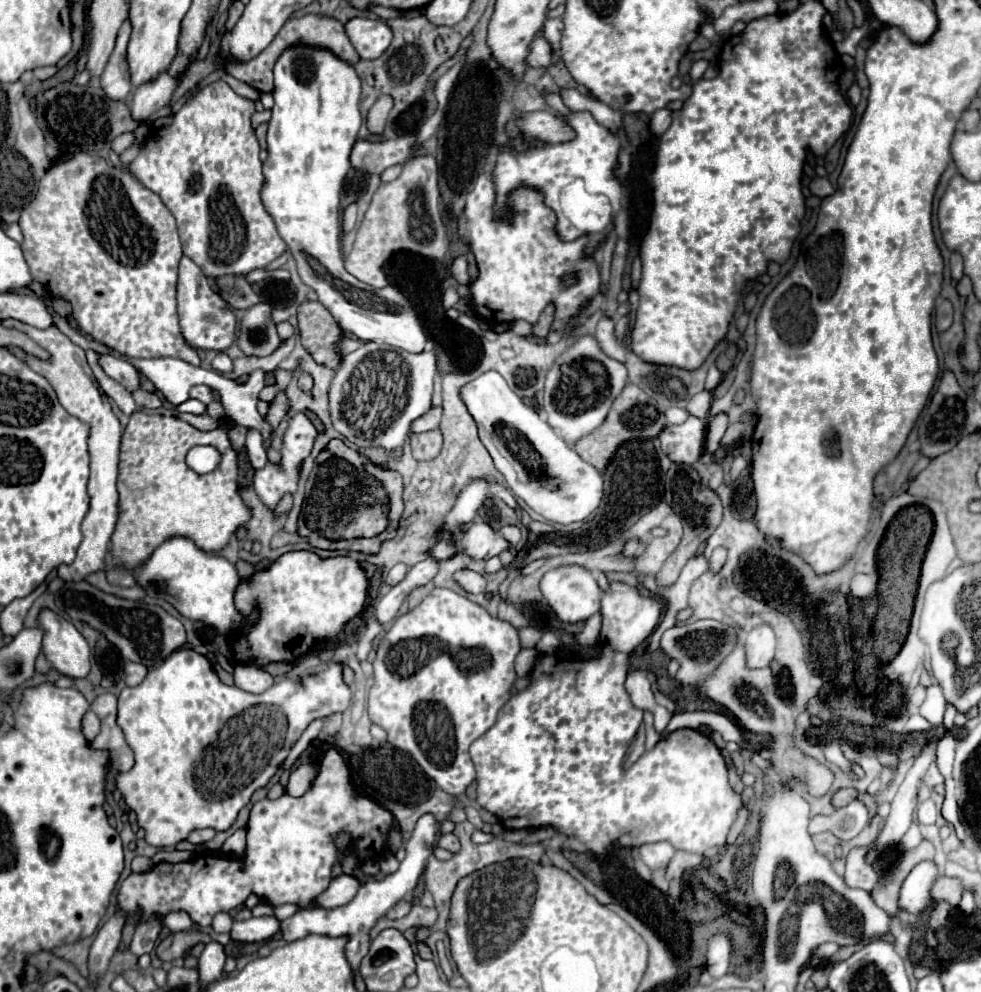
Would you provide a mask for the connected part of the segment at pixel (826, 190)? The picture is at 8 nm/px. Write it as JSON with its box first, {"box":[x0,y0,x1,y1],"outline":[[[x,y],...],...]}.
{"box":[809,178,835,198],"outline":[[[813,178],[809,184],[809,190],[811,190],[811,194],[815,194],[819,198],[831,196],[831,192],[835,192],[835,188],[831,186],[831,182],[827,178]]]}

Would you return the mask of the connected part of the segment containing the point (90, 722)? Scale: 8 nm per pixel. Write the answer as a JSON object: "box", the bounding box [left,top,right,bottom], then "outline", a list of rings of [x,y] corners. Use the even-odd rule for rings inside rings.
{"box":[83,710,99,742],"outline":[[[91,710],[83,716],[83,734],[87,736],[89,742],[99,734],[99,718]]]}

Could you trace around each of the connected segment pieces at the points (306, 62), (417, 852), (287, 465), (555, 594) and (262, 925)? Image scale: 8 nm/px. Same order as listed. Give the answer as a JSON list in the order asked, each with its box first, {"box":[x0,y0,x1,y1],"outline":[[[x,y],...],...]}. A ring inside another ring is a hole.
[{"box":[261,48,427,354],"outline":[[[287,48],[287,52],[283,52],[283,56],[277,60],[275,68],[273,68],[273,74],[275,74],[275,88],[273,88],[273,108],[271,108],[271,120],[269,120],[269,130],[267,130],[267,160],[263,162],[263,186],[261,186],[261,202],[267,210],[267,214],[273,218],[275,226],[277,226],[277,232],[279,236],[285,240],[287,244],[287,250],[291,252],[291,256],[295,258],[297,262],[297,272],[301,276],[301,280],[311,286],[317,296],[319,296],[319,302],[333,314],[333,318],[337,320],[337,324],[341,326],[341,330],[345,332],[351,332],[355,334],[359,340],[363,342],[385,342],[393,348],[401,348],[401,350],[407,350],[407,352],[413,352],[413,354],[419,354],[427,348],[427,332],[419,320],[419,314],[417,310],[413,308],[413,302],[399,290],[395,288],[385,288],[385,290],[373,290],[371,286],[355,280],[355,276],[347,274],[345,268],[343,268],[343,258],[341,258],[341,242],[339,242],[339,236],[341,236],[341,226],[339,226],[339,194],[341,194],[341,188],[343,188],[343,180],[345,180],[345,174],[349,172],[351,164],[349,164],[349,154],[351,154],[351,148],[355,146],[357,142],[357,132],[363,124],[363,118],[361,118],[361,112],[359,112],[359,94],[361,94],[361,80],[355,72],[355,68],[351,64],[343,64],[343,60],[339,60],[337,56],[331,56],[331,52],[323,52],[321,48]]]},{"box":[281,814,437,970],"outline":[[[425,814],[419,818],[407,846],[405,846],[405,860],[399,864],[397,872],[393,874],[387,874],[383,880],[375,880],[375,878],[369,878],[361,888],[359,892],[355,894],[355,898],[345,904],[345,906],[339,906],[339,908],[333,908],[333,910],[319,910],[319,908],[305,908],[305,910],[299,910],[297,914],[293,914],[291,918],[283,920],[281,922],[281,934],[283,934],[283,940],[285,942],[295,942],[295,940],[301,940],[309,934],[323,934],[323,936],[331,936],[331,938],[347,938],[347,944],[345,944],[345,956],[347,956],[347,962],[351,964],[353,970],[359,968],[359,962],[361,958],[367,954],[369,950],[369,932],[371,928],[377,924],[379,918],[383,918],[387,914],[389,908],[393,908],[399,900],[403,900],[417,884],[419,876],[423,874],[425,870],[425,860],[431,856],[431,850],[437,842],[437,822],[431,814]]]},{"box":[253,412,317,508],"outline":[[[303,412],[291,416],[291,420],[287,422],[287,430],[285,430],[285,434],[283,434],[283,444],[281,444],[281,452],[279,452],[279,454],[281,454],[281,460],[279,460],[277,464],[267,462],[265,468],[255,470],[253,488],[255,488],[257,496],[259,496],[259,500],[261,500],[267,508],[275,508],[285,494],[295,494],[297,482],[299,482],[299,476],[301,476],[301,464],[303,464],[303,460],[311,454],[315,440],[317,440],[317,430],[315,430],[315,426],[311,424],[311,420],[309,420]]]},{"box":[541,566,601,622],"outline":[[[557,566],[541,578],[541,592],[547,598],[549,606],[555,610],[559,620],[563,622],[581,622],[589,620],[595,612],[599,612],[601,604],[601,588],[597,586],[593,574],[583,566]]]},{"box":[231,916,279,942],"outline":[[[259,916],[251,920],[233,922],[231,938],[237,942],[265,942],[279,930],[279,920],[275,916]]]}]

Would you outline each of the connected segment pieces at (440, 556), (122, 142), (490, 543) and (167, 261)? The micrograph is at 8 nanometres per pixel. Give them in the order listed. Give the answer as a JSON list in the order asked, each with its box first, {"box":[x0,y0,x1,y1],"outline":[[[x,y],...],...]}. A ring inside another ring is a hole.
[{"box":[429,540,455,560],"outline":[[[439,540],[431,550],[429,550],[431,556],[435,556],[437,560],[445,560],[445,558],[451,558],[455,554],[455,544],[449,542],[449,540]]]},{"box":[111,132,135,150],"outline":[[[131,132],[131,134],[121,134],[121,136],[117,136],[113,142],[111,142],[111,148],[113,150],[125,150],[125,148],[129,148],[131,144],[135,142],[135,134]]]},{"box":[459,522,509,560],"outline":[[[475,522],[463,532],[459,546],[461,546],[461,552],[473,560],[477,560],[477,558],[487,560],[491,556],[497,556],[501,550],[509,548],[509,542],[503,536],[497,536],[491,530],[491,526],[483,524],[483,522]]]},{"box":[19,154,201,366],"outline":[[[75,154],[71,160],[53,164],[43,180],[39,182],[39,190],[37,196],[33,198],[33,202],[23,210],[21,218],[19,218],[19,226],[23,230],[23,254],[25,260],[31,268],[31,274],[35,276],[35,280],[39,280],[41,284],[47,286],[49,294],[57,294],[61,298],[65,298],[71,306],[73,306],[73,316],[77,318],[81,330],[85,334],[89,334],[95,342],[105,344],[121,354],[133,356],[133,358],[159,358],[159,356],[171,356],[171,358],[179,358],[183,362],[189,362],[193,366],[199,366],[201,358],[197,354],[195,348],[191,348],[179,328],[179,318],[177,318],[177,304],[175,304],[175,284],[177,284],[177,266],[179,266],[179,256],[183,256],[183,248],[177,236],[177,226],[175,226],[175,218],[171,216],[171,212],[167,210],[167,206],[161,202],[161,198],[151,192],[149,188],[145,188],[141,182],[137,182],[133,176],[129,176],[127,172],[113,168],[107,164],[107,160],[103,160],[101,156],[89,156],[89,154]]]}]

